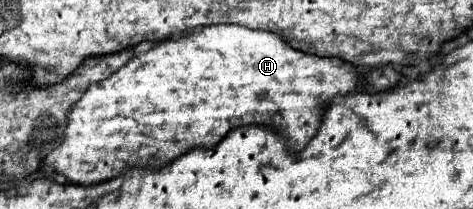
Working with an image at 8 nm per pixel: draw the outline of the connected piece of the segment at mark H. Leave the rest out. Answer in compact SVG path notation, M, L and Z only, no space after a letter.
M209 25L203 31L197 33L189 33L185 37L179 39L167 39L161 41L159 45L155 45L153 49L149 49L147 53L141 53L137 57L133 57L129 63L125 63L125 67L121 67L119 71L115 71L113 75L109 75L107 79L93 83L87 87L87 91L83 93L83 97L69 109L69 117L67 117L67 125L65 125L65 133L63 133L63 141L59 147L55 147L45 159L45 165L51 165L57 173L61 173L63 177L67 177L71 183L79 183L79 185L93 185L93 183L101 183L107 181L111 177L117 177L119 173L125 173L125 169L135 167L135 165L149 165L149 167L163 167L169 161L177 159L179 155L191 151L193 147L213 147L217 145L231 129L239 127L239 125L269 125L273 129L277 129L279 133L283 133L289 139L289 145L293 149L303 149L307 145L307 141L311 137L315 137L319 123L321 123L321 109L323 105L333 99L337 93L339 95L347 95L353 89L359 89L359 81L361 75L357 71L357 67L353 67L351 63L337 59L337 57L319 57L319 55L309 55L303 51L297 51L293 47L289 47L279 35L271 33L271 31L253 31L249 27L241 27L241 25Z

